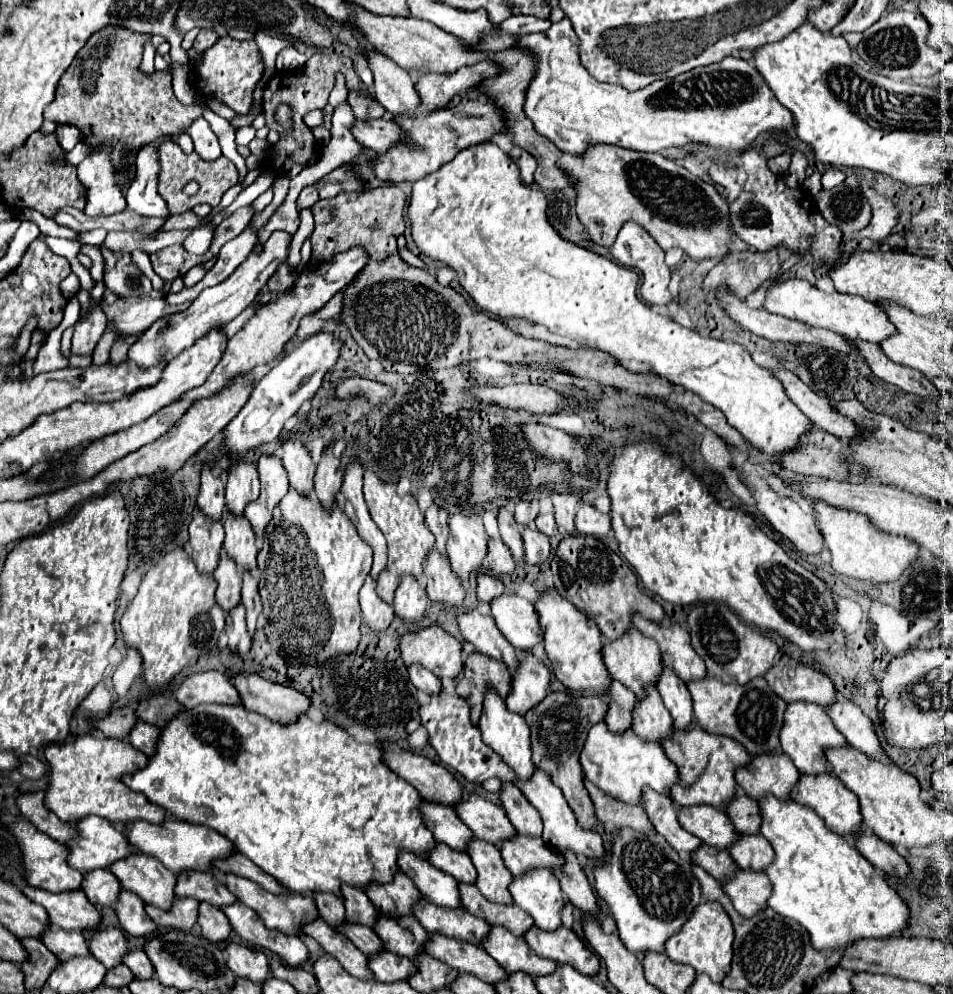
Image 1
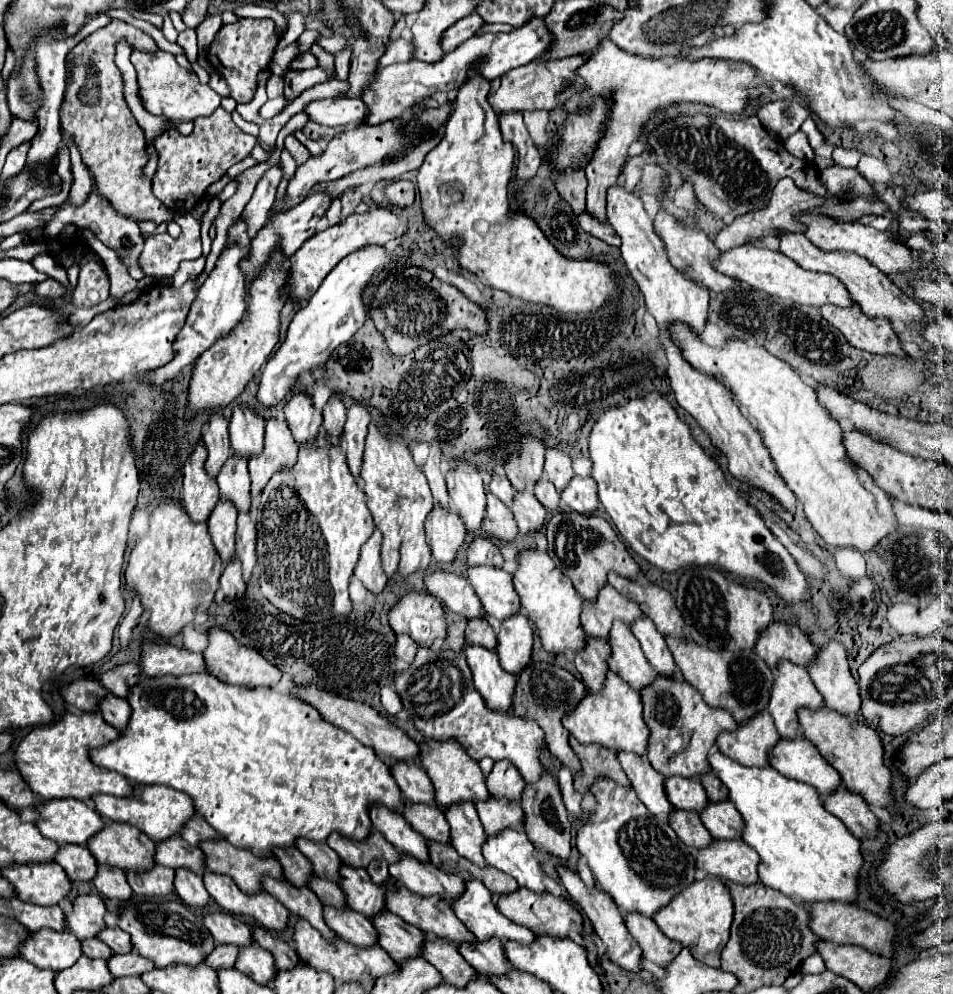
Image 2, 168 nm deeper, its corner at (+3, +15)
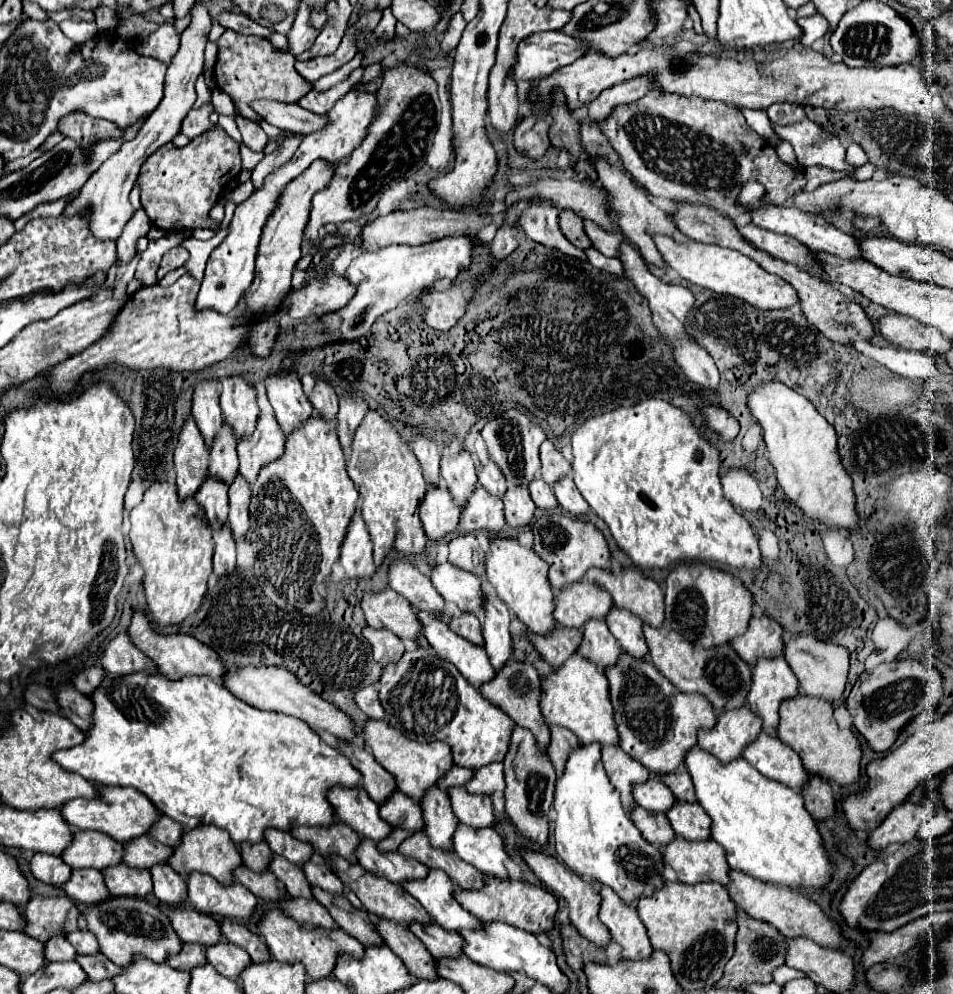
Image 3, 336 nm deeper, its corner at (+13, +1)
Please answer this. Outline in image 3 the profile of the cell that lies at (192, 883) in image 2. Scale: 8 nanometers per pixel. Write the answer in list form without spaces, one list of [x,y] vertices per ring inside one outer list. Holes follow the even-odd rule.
[[[159,864],[151,868],[153,874],[153,894],[169,904],[169,906],[181,906],[187,900],[187,882],[175,870],[171,870],[169,864]]]

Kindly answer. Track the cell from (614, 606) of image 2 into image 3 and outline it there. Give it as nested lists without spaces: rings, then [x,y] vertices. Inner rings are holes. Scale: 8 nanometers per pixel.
[[[575,582],[567,590],[557,592],[555,620],[561,628],[583,628],[589,620],[605,620],[613,608],[611,596],[591,582]]]

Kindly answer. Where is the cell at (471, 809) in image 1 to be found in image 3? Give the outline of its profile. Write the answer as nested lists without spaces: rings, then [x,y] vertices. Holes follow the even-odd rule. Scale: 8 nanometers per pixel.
[[[369,720],[363,726],[363,734],[365,744],[371,748],[375,760],[395,776],[395,780],[399,782],[399,790],[415,802],[421,802],[427,790],[437,788],[439,780],[453,768],[451,748],[445,742],[427,742],[427,744],[415,742],[399,734],[399,730],[389,726],[385,720]]]

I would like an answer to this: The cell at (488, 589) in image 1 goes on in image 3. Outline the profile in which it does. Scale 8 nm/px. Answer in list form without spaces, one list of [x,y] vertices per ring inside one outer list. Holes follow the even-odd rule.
[[[473,534],[457,536],[449,542],[449,562],[471,574],[485,574],[485,552]]]

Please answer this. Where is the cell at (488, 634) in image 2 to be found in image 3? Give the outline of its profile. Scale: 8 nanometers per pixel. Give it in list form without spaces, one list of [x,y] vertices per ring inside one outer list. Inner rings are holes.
[[[463,614],[459,618],[453,618],[449,622],[449,628],[457,636],[469,640],[471,644],[483,646],[483,628],[481,628],[481,622],[479,622],[479,618],[475,614]]]

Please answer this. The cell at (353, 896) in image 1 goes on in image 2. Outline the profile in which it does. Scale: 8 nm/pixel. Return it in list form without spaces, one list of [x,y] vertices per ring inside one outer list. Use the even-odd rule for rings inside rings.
[[[297,840],[295,848],[311,862],[317,876],[333,880],[333,882],[339,880],[341,858],[325,842],[313,844],[313,840]]]

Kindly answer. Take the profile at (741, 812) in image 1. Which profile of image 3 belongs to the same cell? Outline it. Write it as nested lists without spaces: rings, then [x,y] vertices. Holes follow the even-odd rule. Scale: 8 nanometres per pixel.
[[[687,770],[661,776],[661,780],[673,790],[673,794],[677,796],[677,800],[681,800],[681,802],[693,802],[693,804],[697,802],[695,790],[693,790],[693,782],[691,782],[691,776],[687,774]]]

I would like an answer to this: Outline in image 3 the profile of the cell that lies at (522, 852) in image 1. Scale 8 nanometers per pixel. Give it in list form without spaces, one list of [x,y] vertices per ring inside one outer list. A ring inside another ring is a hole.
[[[449,788],[449,798],[455,816],[469,828],[495,828],[497,820],[493,814],[493,802],[489,796],[467,794],[465,788]]]

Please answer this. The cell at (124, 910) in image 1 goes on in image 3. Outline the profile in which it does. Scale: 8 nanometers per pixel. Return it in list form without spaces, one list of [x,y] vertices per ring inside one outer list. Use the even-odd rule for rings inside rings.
[[[73,870],[71,880],[65,884],[65,894],[87,906],[105,902],[107,896],[111,896],[99,870]]]

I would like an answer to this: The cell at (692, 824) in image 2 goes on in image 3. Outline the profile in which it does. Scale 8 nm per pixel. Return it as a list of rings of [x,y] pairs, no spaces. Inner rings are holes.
[[[637,808],[629,816],[635,822],[635,826],[639,826],[641,834],[657,848],[663,848],[663,846],[667,846],[667,842],[673,842],[677,838],[677,834],[671,828],[671,822],[665,814],[655,814],[655,812]]]

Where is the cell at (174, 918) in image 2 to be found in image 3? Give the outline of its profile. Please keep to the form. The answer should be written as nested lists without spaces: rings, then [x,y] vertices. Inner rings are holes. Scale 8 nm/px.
[[[109,898],[101,904],[91,906],[85,914],[89,930],[97,936],[99,946],[101,946],[101,954],[105,954],[113,964],[125,968],[129,966],[135,956],[139,954],[141,958],[147,958],[151,962],[157,964],[165,964],[169,960],[169,956],[179,954],[183,950],[183,940],[179,938],[179,934],[173,930],[171,920],[167,918],[167,914],[149,904],[147,900],[141,898]]]

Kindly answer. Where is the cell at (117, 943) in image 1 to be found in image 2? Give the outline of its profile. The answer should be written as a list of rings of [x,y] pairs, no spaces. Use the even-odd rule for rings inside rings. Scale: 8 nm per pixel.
[[[81,894],[73,902],[73,910],[65,914],[65,930],[73,932],[79,940],[95,938],[105,928],[105,904],[99,894]]]

